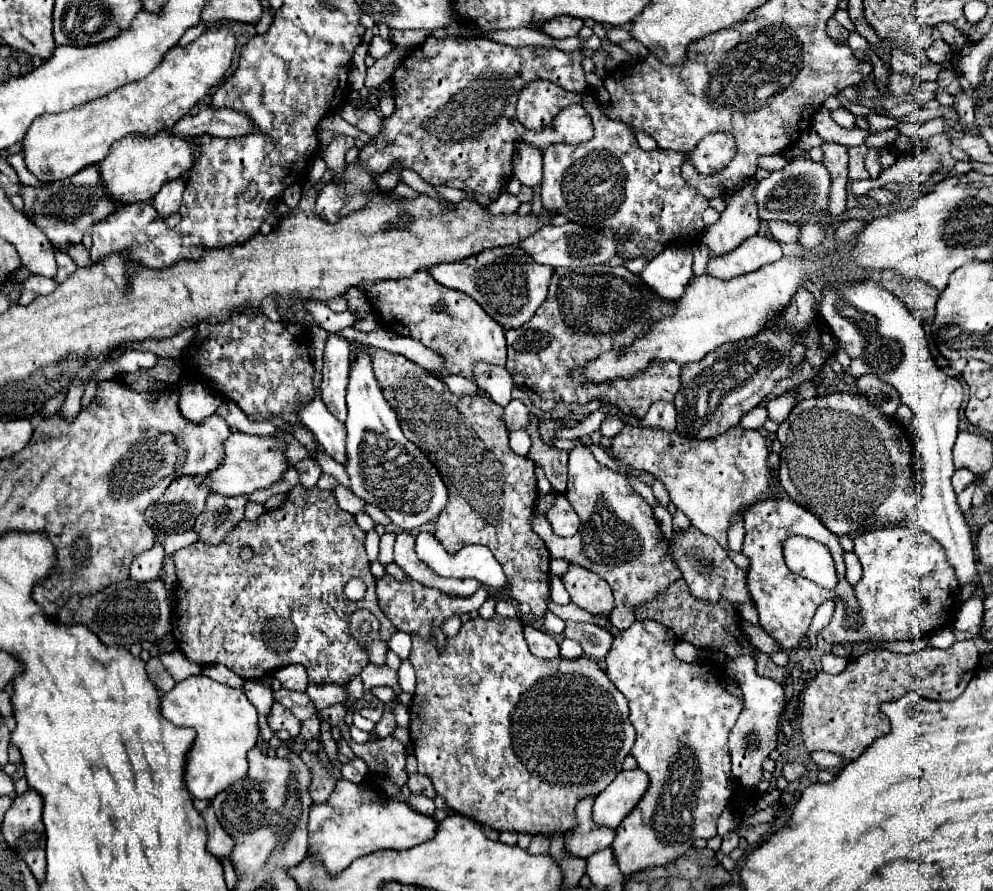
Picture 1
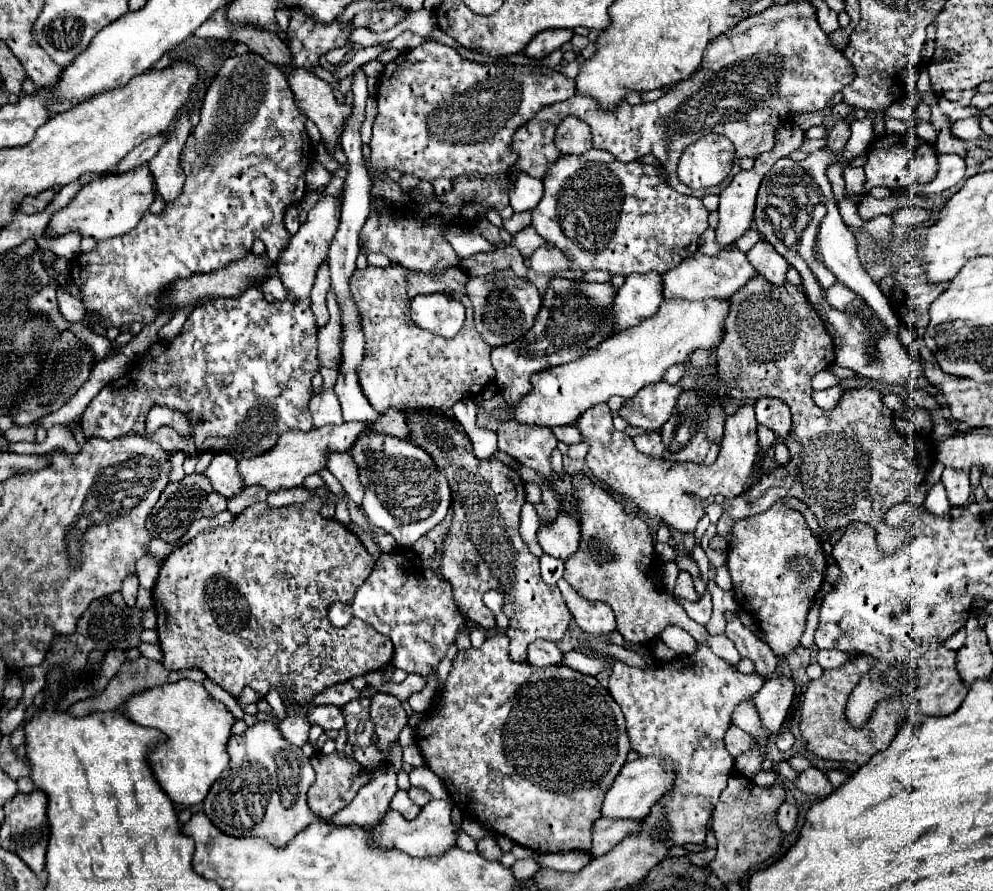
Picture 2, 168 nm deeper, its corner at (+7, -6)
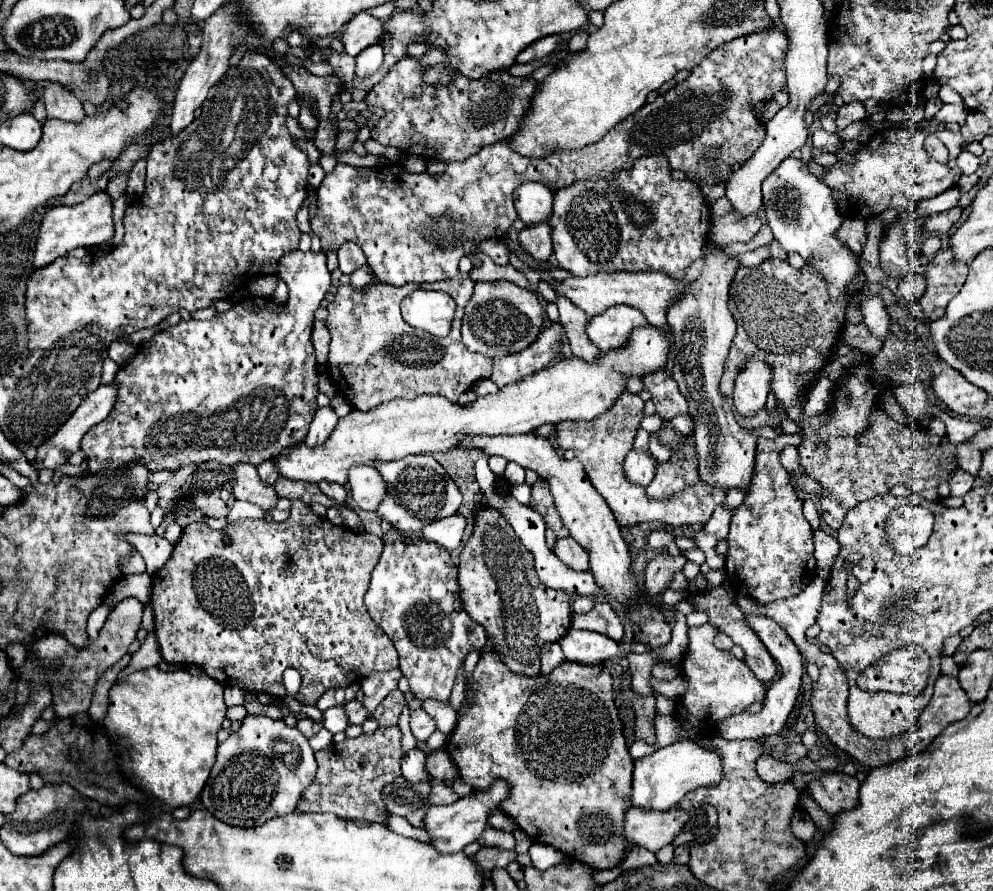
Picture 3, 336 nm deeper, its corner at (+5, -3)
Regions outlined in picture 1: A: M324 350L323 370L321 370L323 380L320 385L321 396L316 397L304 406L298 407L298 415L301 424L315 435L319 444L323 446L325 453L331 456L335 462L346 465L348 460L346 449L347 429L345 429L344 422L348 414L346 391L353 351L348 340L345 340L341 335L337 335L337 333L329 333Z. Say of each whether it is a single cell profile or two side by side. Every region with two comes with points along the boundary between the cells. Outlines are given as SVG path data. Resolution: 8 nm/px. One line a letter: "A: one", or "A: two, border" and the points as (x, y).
A: two, border (320, 397), (325, 407), (343, 423)

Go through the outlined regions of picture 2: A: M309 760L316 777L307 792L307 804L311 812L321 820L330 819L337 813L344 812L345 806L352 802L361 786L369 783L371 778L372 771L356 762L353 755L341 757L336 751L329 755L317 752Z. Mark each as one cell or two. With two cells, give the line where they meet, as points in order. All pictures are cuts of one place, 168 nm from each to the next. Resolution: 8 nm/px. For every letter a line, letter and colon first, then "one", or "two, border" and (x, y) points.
A: one

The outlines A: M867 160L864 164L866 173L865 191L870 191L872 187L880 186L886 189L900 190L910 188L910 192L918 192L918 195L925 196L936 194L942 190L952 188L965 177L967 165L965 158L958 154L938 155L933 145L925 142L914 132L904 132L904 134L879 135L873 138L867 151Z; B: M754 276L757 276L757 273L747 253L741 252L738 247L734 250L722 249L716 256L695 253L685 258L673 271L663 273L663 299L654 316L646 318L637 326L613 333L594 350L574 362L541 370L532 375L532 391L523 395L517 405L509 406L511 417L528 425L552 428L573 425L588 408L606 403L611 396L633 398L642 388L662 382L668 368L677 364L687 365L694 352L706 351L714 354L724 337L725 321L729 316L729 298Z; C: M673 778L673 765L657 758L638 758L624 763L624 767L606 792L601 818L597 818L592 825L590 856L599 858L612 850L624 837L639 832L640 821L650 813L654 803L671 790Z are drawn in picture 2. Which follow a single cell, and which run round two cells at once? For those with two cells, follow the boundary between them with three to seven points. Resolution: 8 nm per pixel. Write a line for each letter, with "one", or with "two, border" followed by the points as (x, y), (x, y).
A: two, border (938, 155), (934, 177), (927, 182), (918, 183), (910, 188)
B: two, border (663, 299), (702, 299), (711, 296), (728, 299)
C: two, border (601, 817), (637, 819), (639, 821)

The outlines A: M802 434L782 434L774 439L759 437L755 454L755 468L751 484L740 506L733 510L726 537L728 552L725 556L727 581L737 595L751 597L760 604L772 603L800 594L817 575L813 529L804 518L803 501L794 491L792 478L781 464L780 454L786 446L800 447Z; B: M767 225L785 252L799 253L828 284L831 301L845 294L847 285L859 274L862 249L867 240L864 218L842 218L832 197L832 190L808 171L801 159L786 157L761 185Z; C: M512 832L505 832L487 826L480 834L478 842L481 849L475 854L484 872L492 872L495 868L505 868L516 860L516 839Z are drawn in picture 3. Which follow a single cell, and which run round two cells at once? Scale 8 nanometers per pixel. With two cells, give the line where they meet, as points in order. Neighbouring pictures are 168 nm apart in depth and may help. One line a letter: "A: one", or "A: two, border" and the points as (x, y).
A: one
B: two, border (843, 218), (841, 225), (834, 234), (858, 259)
C: two, border (481, 846), (492, 845), (500, 849), (513, 850)

